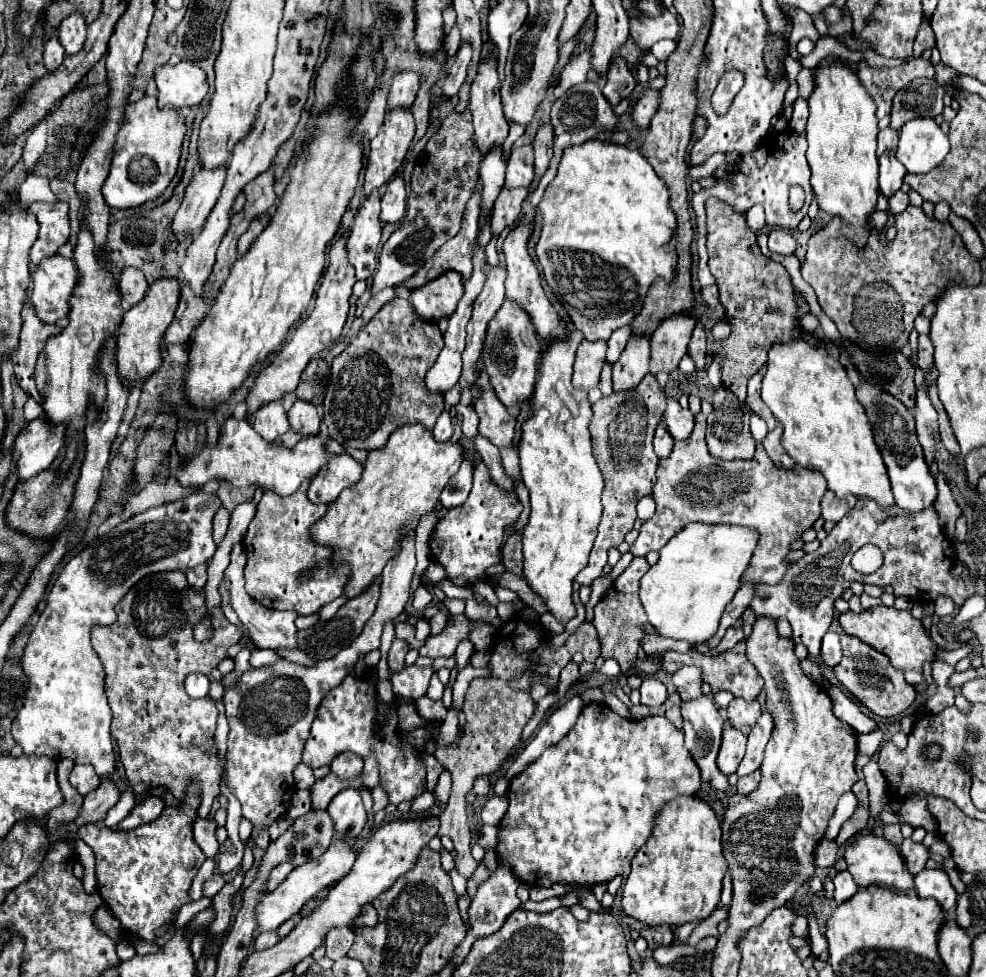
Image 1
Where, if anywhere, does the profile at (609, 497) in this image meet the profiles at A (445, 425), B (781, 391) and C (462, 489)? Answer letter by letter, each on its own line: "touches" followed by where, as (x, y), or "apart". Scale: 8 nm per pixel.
A: apart
B: apart
C: apart

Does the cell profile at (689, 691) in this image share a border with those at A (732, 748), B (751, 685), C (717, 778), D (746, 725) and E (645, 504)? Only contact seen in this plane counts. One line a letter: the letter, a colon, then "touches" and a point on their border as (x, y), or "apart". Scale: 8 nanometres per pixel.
A: apart
B: touches (692, 665)
C: touches (692, 697)
D: apart
E: apart

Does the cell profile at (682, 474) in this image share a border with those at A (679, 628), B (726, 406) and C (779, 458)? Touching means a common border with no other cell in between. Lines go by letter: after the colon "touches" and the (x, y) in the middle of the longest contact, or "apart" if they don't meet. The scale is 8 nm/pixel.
A: touches (721, 523)
B: touches (744, 459)
C: touches (773, 462)

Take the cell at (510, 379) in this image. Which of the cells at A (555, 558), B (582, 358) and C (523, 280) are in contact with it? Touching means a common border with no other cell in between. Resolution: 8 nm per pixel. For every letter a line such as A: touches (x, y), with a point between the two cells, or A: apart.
A: touches (536, 377)
B: apart
C: touches (528, 316)

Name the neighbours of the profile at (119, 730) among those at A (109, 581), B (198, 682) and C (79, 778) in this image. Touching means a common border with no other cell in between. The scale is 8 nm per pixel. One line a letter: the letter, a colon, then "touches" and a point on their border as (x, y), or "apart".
A: touches (100, 659)
B: touches (184, 687)
C: apart

